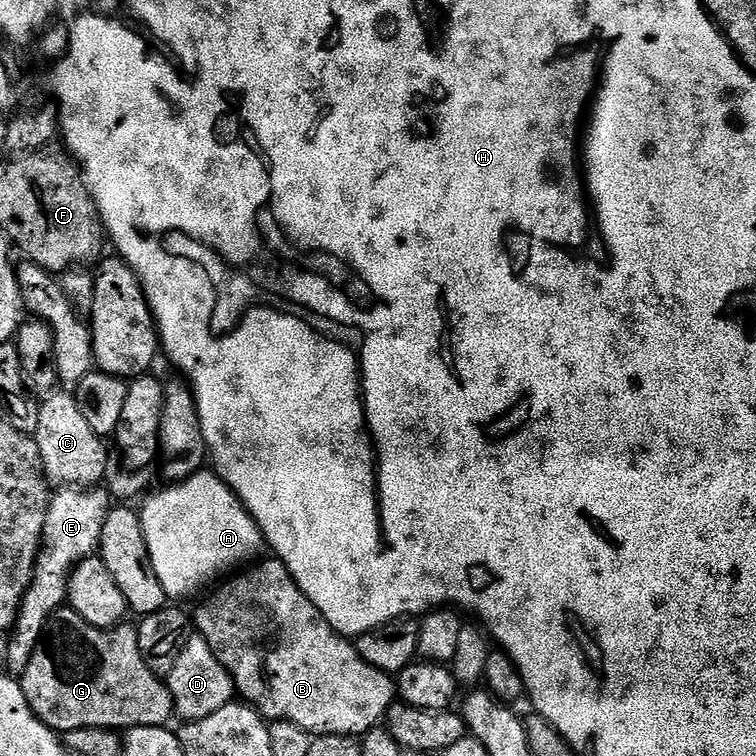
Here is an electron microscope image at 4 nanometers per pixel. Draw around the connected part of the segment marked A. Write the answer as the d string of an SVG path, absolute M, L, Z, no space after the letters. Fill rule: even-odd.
M201 470L178 484L164 486L145 502L138 515L152 569L165 597L172 602L180 602L176 600L184 600L203 588L211 589L233 570L255 561L260 548L265 547L252 516L227 484L208 470Z

